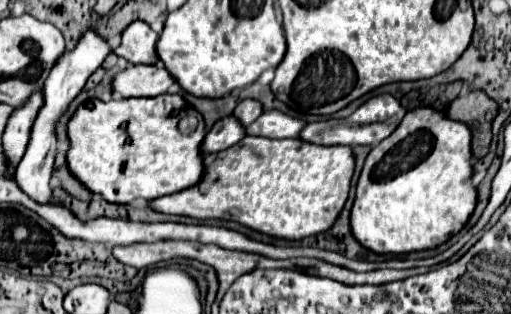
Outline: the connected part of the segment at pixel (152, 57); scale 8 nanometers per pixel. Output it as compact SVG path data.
M134 21L122 33L122 43L114 49L114 53L118 57L124 57L132 65L138 65L138 63L152 65L158 61L156 41L158 41L158 33L154 33L148 23Z

